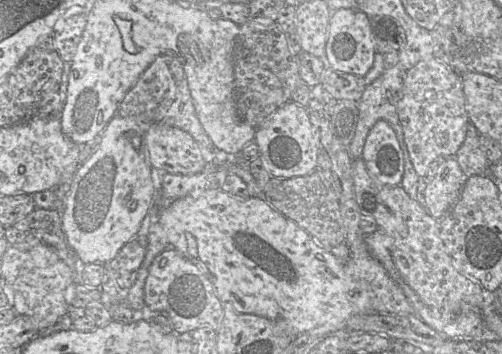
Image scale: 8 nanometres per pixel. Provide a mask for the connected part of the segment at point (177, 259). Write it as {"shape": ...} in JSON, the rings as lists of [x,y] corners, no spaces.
{"shape":[[[173,247],[154,257],[144,285],[144,303],[146,312],[166,312],[176,335],[189,335],[202,326],[209,326],[217,333],[223,318],[222,302],[210,280],[196,264]]]}

